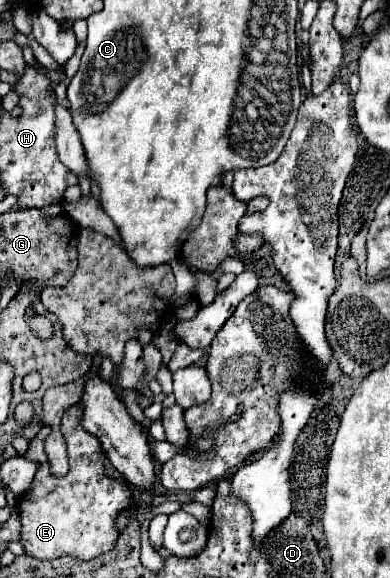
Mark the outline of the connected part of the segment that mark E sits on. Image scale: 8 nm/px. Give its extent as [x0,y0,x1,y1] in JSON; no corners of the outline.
[17,414,129,560]

